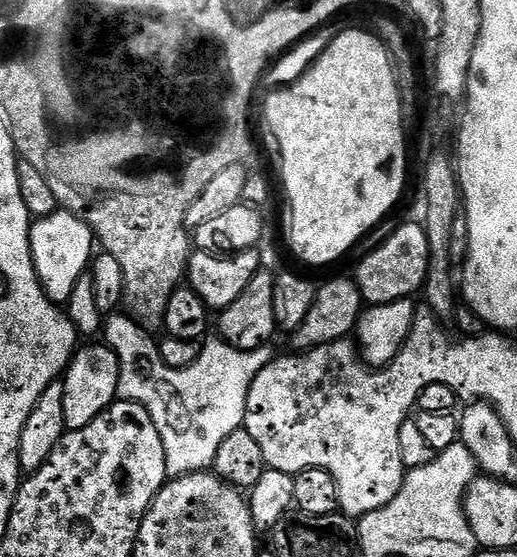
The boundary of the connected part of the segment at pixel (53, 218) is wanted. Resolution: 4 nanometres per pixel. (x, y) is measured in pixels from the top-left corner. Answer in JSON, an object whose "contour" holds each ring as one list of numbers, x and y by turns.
{"contour":[[60,208,55,214,39,219,32,228,32,258,36,261,36,271,40,273,40,283,53,300,71,298,94,262,92,249,98,246,98,238,92,226,81,215,80,218]]}

